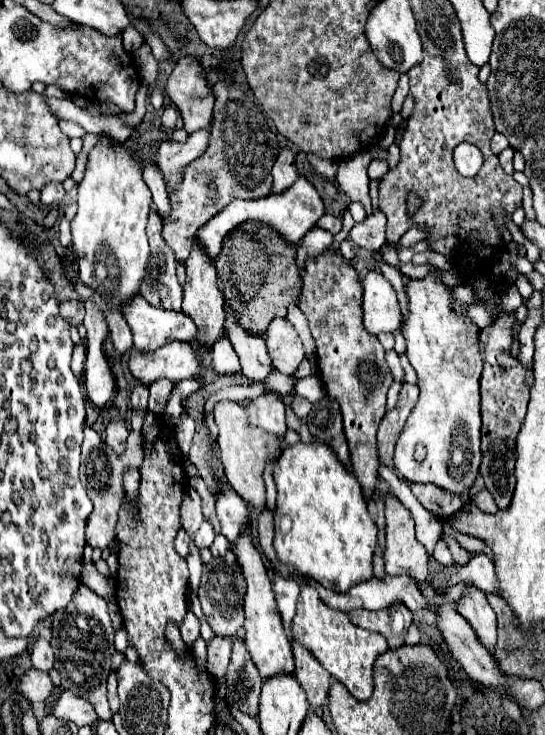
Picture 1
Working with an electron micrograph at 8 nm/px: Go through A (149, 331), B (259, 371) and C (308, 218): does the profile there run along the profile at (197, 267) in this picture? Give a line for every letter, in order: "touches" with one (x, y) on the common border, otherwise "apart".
A: touches (192, 323)
B: touches (225, 317)
C: touches (203, 250)

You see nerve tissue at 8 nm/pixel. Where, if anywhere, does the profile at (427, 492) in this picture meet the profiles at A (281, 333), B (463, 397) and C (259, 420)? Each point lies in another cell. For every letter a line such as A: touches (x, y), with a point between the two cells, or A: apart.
A: apart
B: touches (437, 486)
C: apart

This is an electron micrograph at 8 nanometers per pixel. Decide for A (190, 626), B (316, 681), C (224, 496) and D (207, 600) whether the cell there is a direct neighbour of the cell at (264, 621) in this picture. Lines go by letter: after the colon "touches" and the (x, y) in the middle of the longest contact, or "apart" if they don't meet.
A: apart
B: touches (293, 658)
C: touches (239, 534)
D: touches (245, 586)

